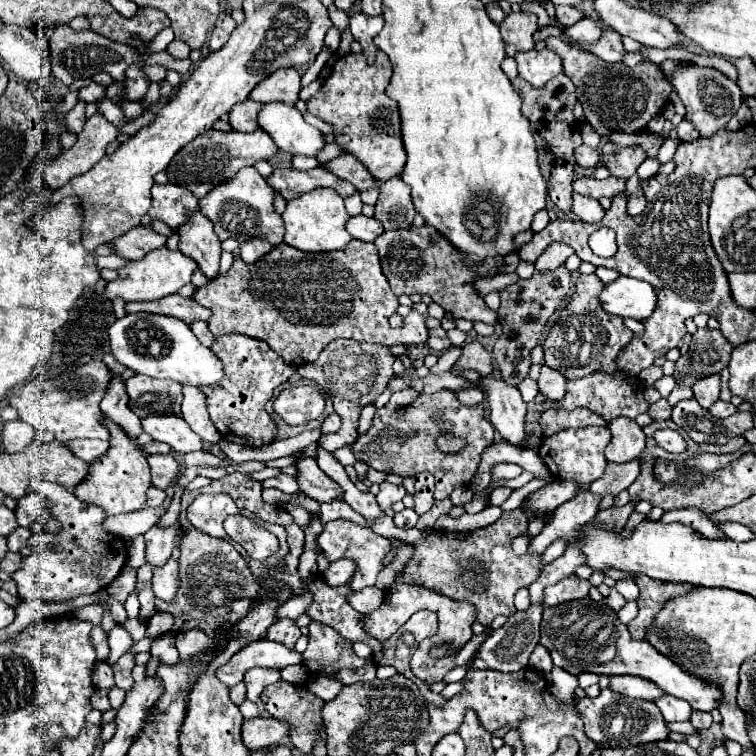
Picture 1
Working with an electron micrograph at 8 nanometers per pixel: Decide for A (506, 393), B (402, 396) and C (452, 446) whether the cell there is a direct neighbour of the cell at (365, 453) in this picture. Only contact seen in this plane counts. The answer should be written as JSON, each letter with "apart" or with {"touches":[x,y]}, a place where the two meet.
{"A":{"touches":[492,425]},"B":{"touches":[401,407]},"C":{"touches":[455,436]}}

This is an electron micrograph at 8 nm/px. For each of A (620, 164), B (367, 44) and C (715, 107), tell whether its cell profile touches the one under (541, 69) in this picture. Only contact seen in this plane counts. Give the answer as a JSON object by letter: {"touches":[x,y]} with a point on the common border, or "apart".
{"A":"apart","B":"apart","C":"apart"}

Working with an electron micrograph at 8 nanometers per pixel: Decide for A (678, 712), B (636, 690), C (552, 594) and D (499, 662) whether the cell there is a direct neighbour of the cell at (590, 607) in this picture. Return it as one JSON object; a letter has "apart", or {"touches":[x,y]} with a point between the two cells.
{"A":{"touches":[680,698]},"B":{"touches":[643,678]},"C":{"touches":[566,602]},"D":{"touches":[540,625]}}

